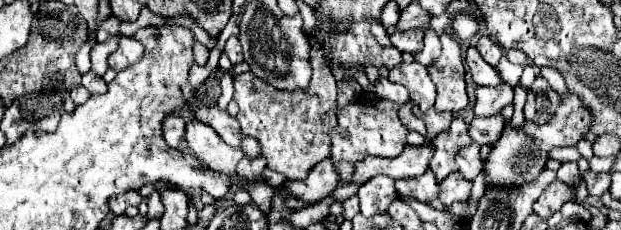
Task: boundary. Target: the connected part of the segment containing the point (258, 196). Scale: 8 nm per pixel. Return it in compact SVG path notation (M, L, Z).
M251 182L251 184L241 184L241 188L249 190L253 202L259 206L259 210L267 212L271 206L271 194L275 194L275 188L271 188L265 182Z

